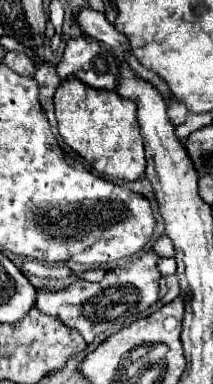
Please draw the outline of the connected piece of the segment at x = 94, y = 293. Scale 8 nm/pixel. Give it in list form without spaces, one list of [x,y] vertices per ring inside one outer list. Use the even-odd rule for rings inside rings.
[[[148,249],[142,257],[110,269],[98,283],[78,279],[76,283],[60,291],[36,289],[36,309],[40,309],[44,315],[54,315],[62,319],[68,327],[78,329],[78,333],[84,337],[86,343],[92,343],[100,333],[130,323],[128,319],[134,319],[136,315],[140,315],[142,311],[146,311],[156,303],[158,283],[162,277],[156,267],[158,259],[160,259],[158,253],[154,249]]]

